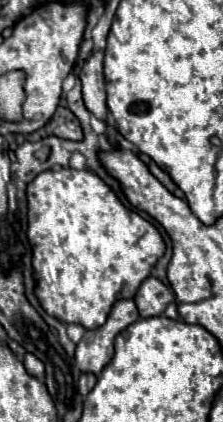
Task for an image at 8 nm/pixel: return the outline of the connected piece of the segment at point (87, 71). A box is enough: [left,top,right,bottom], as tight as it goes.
[79,49,107,121]

